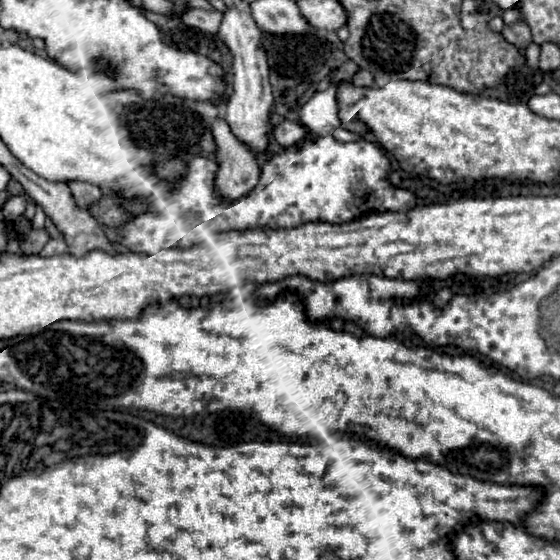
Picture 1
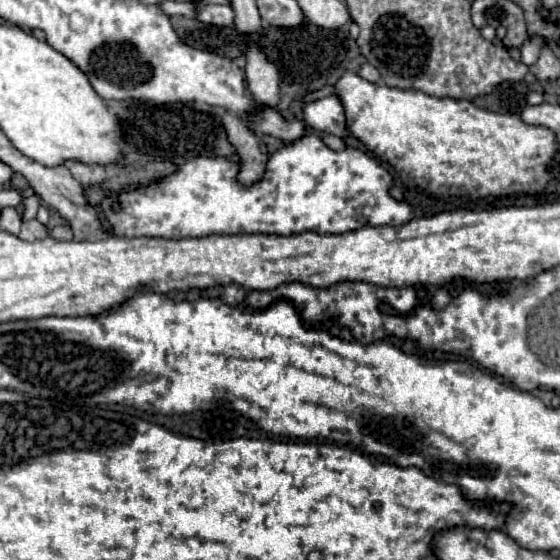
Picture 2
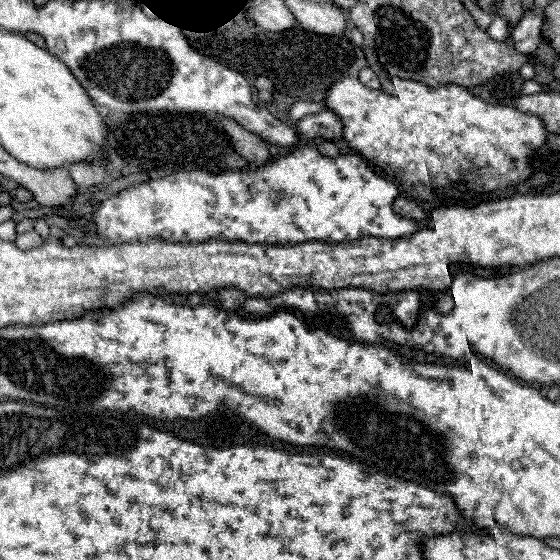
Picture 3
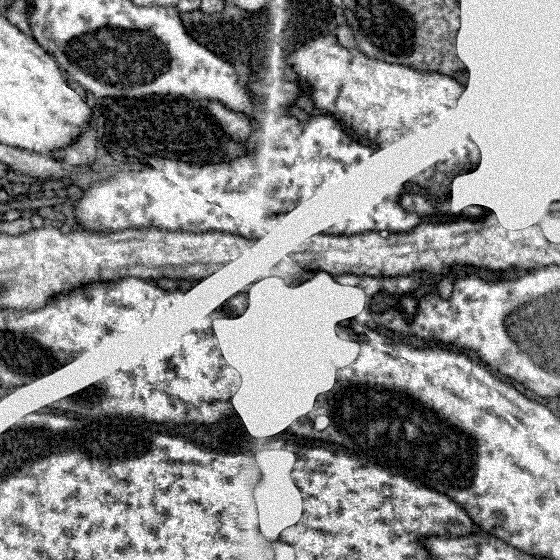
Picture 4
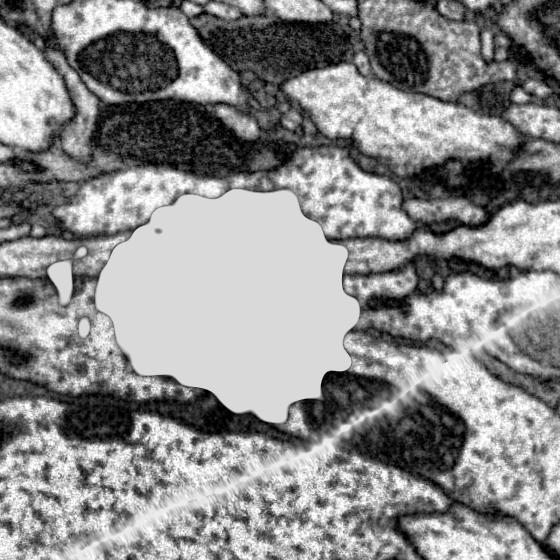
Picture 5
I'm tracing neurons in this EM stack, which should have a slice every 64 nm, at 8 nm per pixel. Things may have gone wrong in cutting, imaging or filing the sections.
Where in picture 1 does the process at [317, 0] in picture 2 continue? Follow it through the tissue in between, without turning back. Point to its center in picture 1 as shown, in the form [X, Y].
[324, 13]

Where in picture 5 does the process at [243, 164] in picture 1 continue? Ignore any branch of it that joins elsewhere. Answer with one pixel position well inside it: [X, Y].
[243, 125]

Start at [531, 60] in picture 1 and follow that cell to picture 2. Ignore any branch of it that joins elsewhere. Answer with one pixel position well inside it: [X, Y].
[530, 53]

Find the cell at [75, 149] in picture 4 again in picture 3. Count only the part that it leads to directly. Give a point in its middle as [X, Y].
[85, 176]

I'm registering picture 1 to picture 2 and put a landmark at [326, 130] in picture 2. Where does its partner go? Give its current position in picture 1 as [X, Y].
[315, 130]

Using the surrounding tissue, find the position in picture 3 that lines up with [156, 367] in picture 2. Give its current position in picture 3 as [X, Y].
[158, 377]

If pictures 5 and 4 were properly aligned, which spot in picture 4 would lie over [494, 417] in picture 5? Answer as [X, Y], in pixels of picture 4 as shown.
[510, 435]

